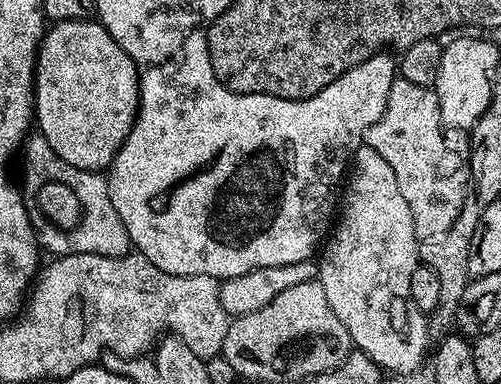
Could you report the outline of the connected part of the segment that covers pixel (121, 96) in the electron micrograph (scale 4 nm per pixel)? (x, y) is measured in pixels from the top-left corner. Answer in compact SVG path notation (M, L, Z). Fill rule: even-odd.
M90 19L61 20L52 23L44 31L43 40L39 44L39 53L35 59L35 114L33 120L37 125L38 135L43 136L45 142L49 142L49 146L53 146L53 150L62 160L69 162L69 166L77 166L77 170L102 173L104 170L110 169L111 163L115 161L117 150L121 150L121 146L133 126L137 113L139 113L139 71L133 58L129 58L129 54L125 54L125 50L121 50L121 46L117 46L117 42L113 42L109 30L105 30L102 24Z

